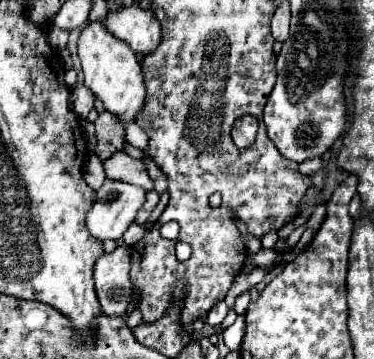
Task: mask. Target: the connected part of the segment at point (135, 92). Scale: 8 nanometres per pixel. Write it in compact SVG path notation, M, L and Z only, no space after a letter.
M103 21L89 23L85 31L79 37L79 59L85 75L85 87L93 91L97 99L101 99L105 111L117 115L117 119L127 127L137 119L137 113L145 107L145 83L143 83L143 71L141 65L135 59L135 53L129 45L115 39L103 25Z

